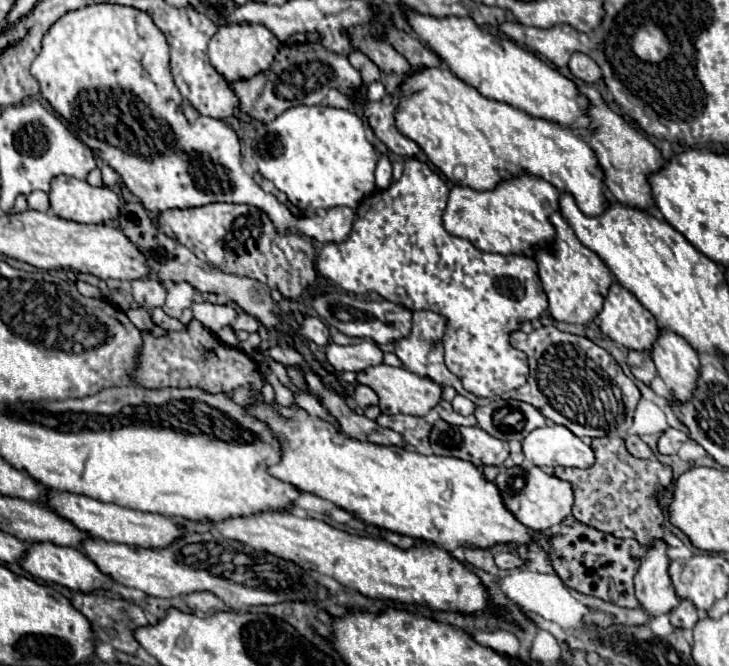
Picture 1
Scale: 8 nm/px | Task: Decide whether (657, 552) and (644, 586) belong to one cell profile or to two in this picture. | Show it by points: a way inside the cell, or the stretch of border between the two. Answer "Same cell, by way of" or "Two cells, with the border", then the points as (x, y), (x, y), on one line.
Same cell, by way of (648, 569)

